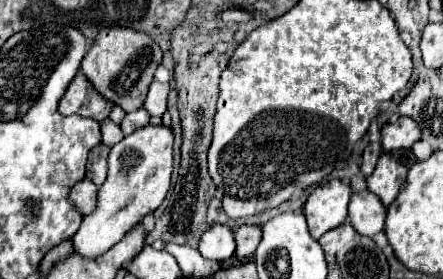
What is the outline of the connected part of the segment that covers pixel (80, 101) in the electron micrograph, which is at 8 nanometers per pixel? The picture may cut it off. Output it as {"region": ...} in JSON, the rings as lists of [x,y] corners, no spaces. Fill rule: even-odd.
{"region":[[[78,73],[72,83],[68,85],[64,97],[60,99],[58,111],[62,115],[80,115],[80,117],[90,117],[96,121],[104,121],[114,103],[110,99],[104,99],[92,83],[86,79],[84,73]]]}

